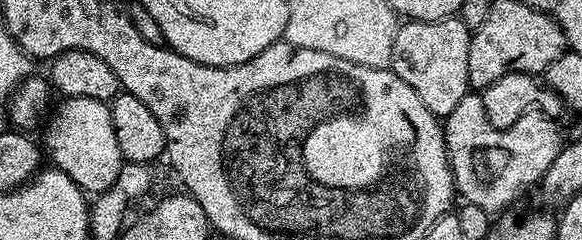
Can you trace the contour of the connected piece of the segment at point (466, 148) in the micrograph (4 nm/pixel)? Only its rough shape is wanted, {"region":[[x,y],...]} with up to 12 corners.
{"region":[[466,94],[442,123],[458,197],[506,211],[565,145],[542,112],[498,130]]}

